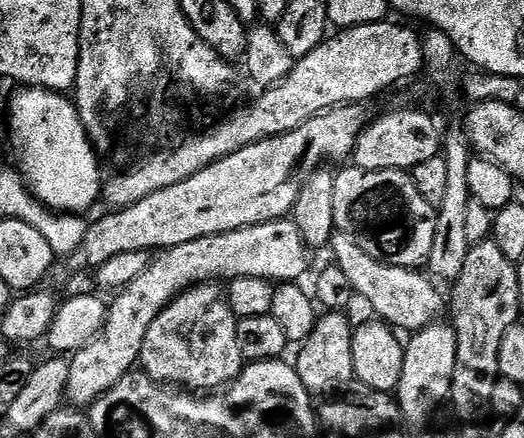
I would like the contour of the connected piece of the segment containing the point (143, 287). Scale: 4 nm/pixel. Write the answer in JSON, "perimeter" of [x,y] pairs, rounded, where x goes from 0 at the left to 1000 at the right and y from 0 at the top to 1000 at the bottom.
{"perimeter":[[[552,493],[529,498],[521,507],[504,507],[441,530],[426,530],[410,539],[387,539],[380,548],[365,548],[357,557],[342,557],[324,571],[305,573],[286,596],[281,614],[265,621],[265,630],[258,630],[258,639],[250,639],[250,648],[221,664],[218,680],[223,683],[216,692],[212,687],[206,692],[200,747],[187,758],[181,776],[174,776],[158,795],[151,795],[132,817],[128,886],[124,888],[130,925],[139,932],[168,932],[189,904],[197,904],[197,895],[204,895],[214,881],[227,877],[227,868],[235,868],[235,858],[263,833],[273,776],[281,772],[281,749],[288,749],[288,740],[296,740],[296,721],[303,721],[303,712],[311,712],[311,703],[319,703],[319,694],[351,662],[380,653],[387,644],[412,646],[422,639],[414,635],[443,639],[456,630],[494,630],[523,648],[567,644],[590,616],[590,587],[594,587],[594,573],[584,562],[571,521]]]}

